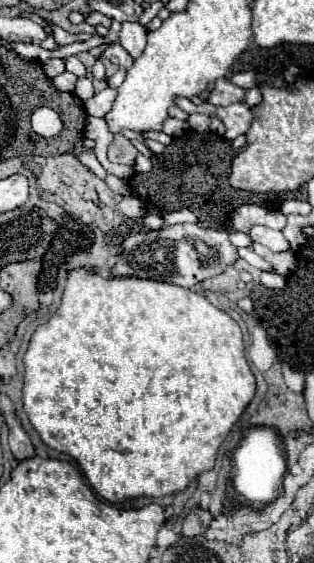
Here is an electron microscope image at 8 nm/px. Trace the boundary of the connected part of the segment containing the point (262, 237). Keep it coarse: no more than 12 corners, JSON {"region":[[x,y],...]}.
{"region":[[251,226],[253,242],[273,252],[289,250],[283,232],[267,226]]}

